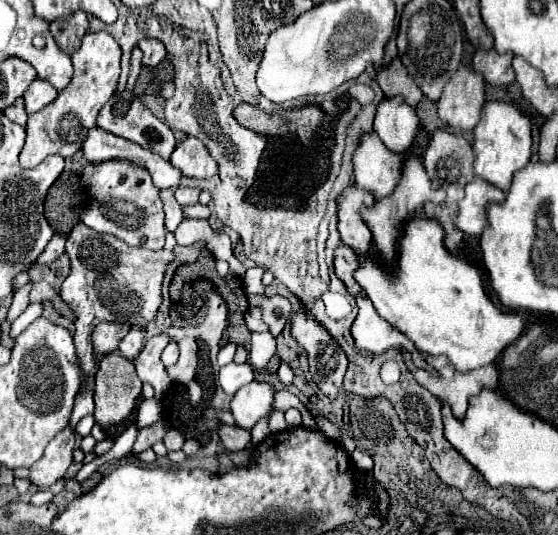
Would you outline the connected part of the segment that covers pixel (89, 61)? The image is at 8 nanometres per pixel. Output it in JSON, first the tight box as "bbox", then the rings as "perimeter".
{"bbox":[19,32,121,168],"perimeter":[[[107,32],[85,34],[81,48],[71,56],[75,68],[71,84],[53,100],[53,104],[37,114],[31,114],[27,120],[27,140],[19,156],[23,168],[35,168],[49,154],[61,154],[63,158],[67,158],[81,150],[89,128],[97,128],[97,116],[101,108],[117,90],[119,58],[121,48]]]}

